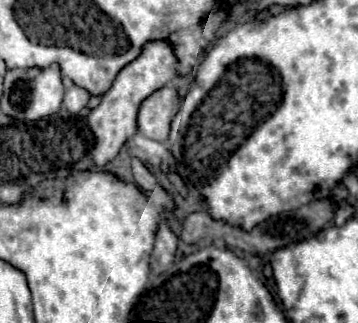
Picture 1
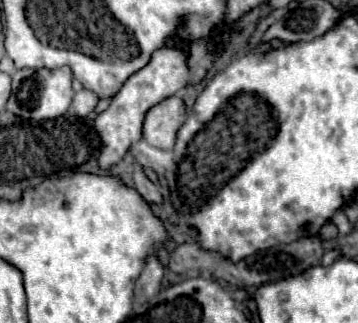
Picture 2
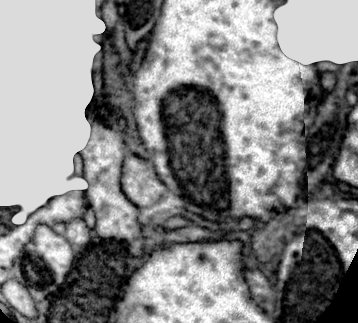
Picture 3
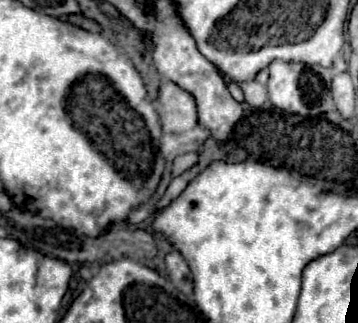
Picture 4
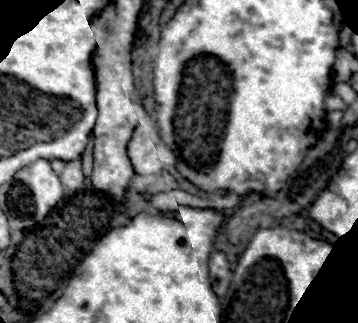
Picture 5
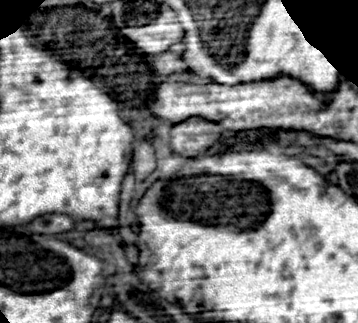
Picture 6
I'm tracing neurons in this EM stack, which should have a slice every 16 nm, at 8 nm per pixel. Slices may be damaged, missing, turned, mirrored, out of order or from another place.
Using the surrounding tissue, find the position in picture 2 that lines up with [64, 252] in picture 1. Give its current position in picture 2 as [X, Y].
[62, 255]

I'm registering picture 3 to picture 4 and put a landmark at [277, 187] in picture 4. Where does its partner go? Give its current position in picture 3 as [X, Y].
[133, 310]

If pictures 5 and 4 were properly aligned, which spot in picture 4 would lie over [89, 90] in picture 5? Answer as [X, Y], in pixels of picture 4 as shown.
[195, 28]

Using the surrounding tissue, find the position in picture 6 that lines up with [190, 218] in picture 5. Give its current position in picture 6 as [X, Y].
[108, 192]

